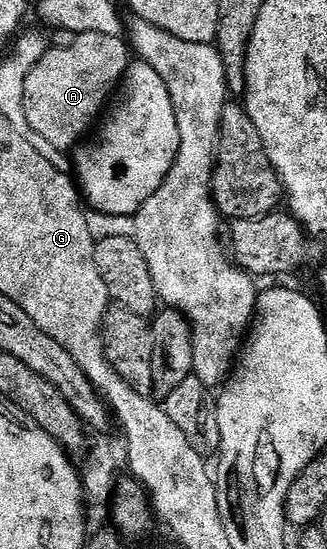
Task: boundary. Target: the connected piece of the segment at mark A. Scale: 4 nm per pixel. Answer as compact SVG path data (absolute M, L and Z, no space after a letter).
M80 33L72 47L47 48L44 59L32 67L28 83L24 83L24 115L28 115L32 131L37 131L52 147L73 150L91 132L122 82L132 60L132 49L115 33Z

